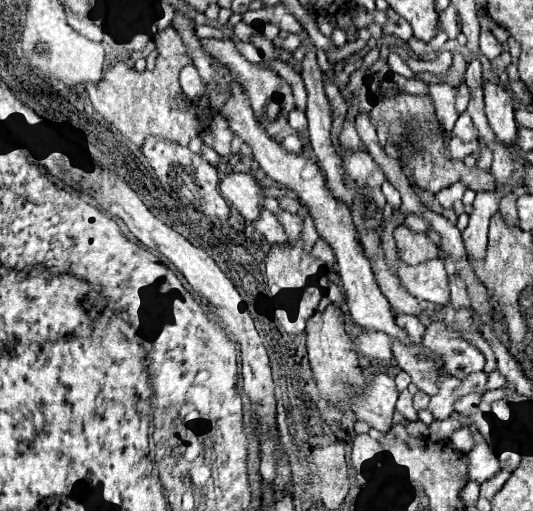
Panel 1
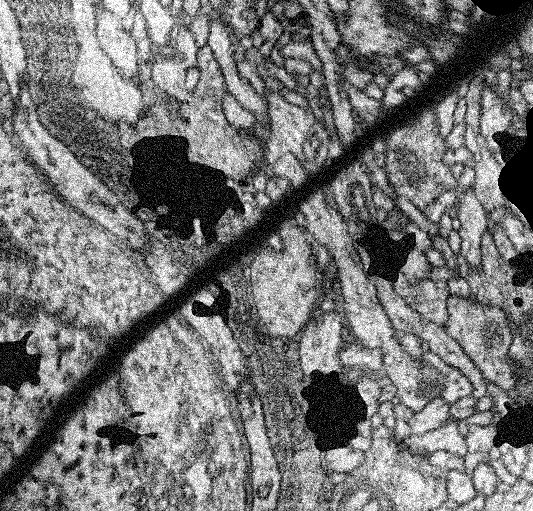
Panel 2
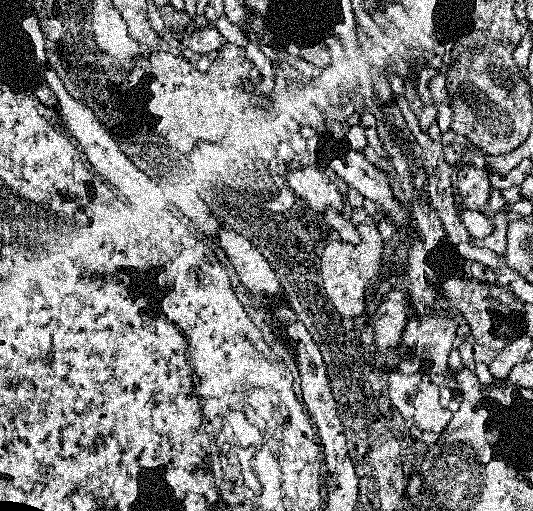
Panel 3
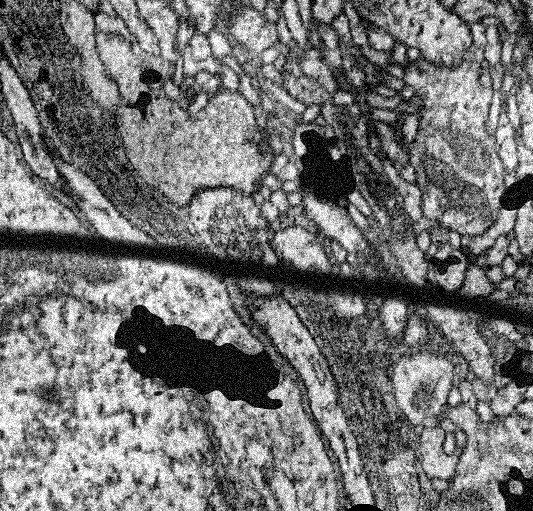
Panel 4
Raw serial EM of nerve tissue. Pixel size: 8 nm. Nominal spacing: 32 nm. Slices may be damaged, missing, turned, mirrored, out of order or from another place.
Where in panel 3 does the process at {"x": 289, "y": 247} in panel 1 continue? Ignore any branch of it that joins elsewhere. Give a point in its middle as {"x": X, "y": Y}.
{"x": 348, "y": 270}

